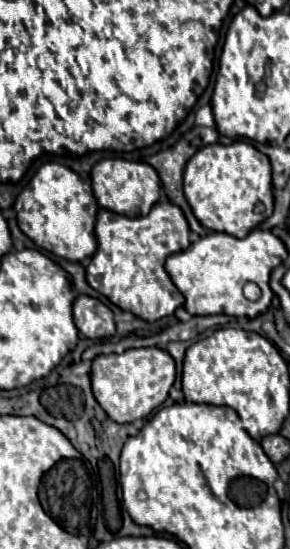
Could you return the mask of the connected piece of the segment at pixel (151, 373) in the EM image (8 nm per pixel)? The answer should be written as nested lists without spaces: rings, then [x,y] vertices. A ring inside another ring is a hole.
[[[141,347],[127,349],[121,355],[97,355],[91,367],[91,385],[95,399],[115,423],[131,423],[135,419],[147,417],[167,399],[175,375],[175,361],[167,351],[159,347]]]

